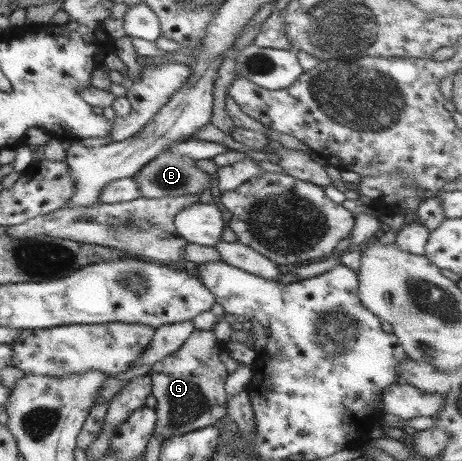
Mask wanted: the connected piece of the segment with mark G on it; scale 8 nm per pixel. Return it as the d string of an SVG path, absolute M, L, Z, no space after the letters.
M193 329L175 352L150 366L151 396L156 400L156 424L152 435L163 442L173 436L216 426L217 421L225 417L224 382L228 373L218 358L220 350L225 350L225 343L217 340L212 330Z

